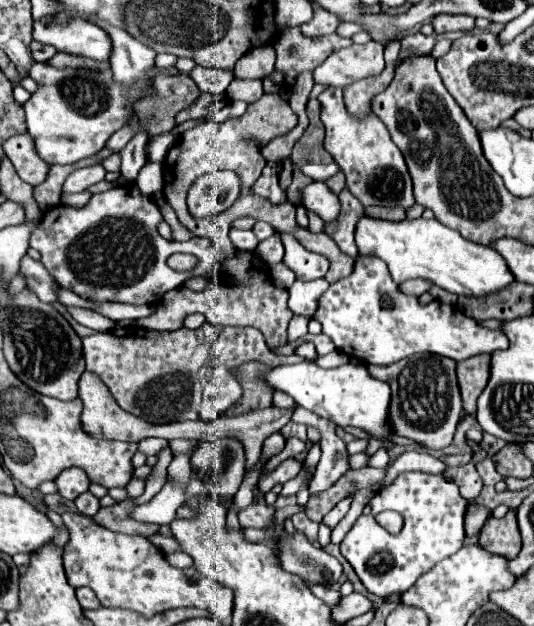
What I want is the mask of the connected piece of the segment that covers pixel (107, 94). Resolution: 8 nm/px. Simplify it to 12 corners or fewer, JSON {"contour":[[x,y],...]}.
{"contour":[[36,62],[24,104],[46,162],[94,156],[140,90]]}

